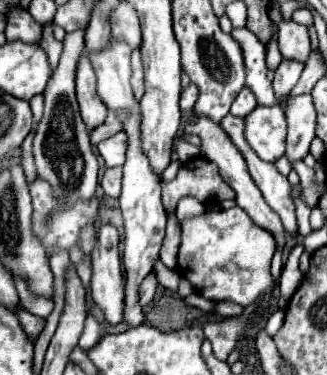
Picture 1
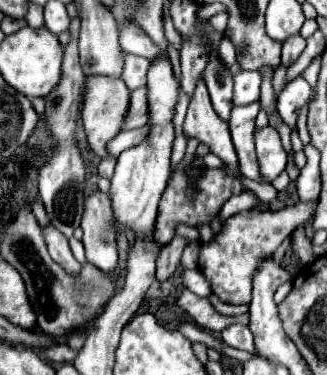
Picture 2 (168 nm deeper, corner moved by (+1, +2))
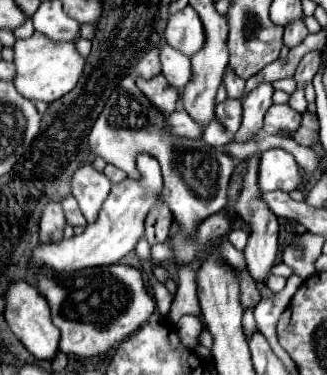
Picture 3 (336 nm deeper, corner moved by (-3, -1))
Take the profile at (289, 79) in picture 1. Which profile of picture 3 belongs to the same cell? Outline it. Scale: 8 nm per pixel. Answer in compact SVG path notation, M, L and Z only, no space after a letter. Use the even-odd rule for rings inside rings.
M301 19L301 21L295 21L295 23L289 23L289 25L285 27L285 37L283 37L285 47L293 49L293 47L301 45L301 43L305 41L305 37L307 37L307 35L309 35L309 31L307 31L307 27L305 27L303 19Z

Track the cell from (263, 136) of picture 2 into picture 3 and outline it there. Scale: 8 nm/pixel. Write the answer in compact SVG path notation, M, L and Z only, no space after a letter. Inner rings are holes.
M267 149L259 157L259 189L261 191L293 191L301 187L299 165L285 149Z

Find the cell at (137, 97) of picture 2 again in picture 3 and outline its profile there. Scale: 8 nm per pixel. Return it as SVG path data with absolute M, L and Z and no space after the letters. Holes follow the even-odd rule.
M155 75L155 79L149 81L137 79L137 87L163 115L171 115L177 109L177 91L167 83L163 75Z

